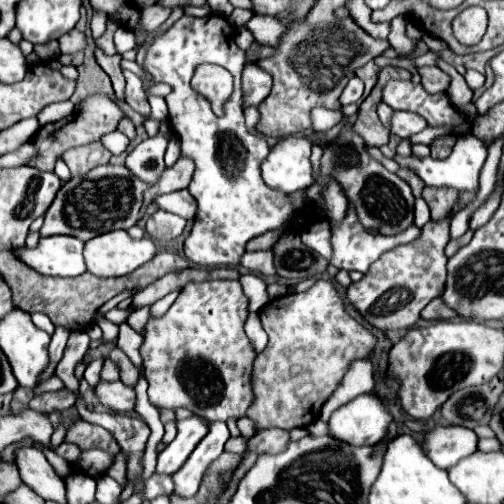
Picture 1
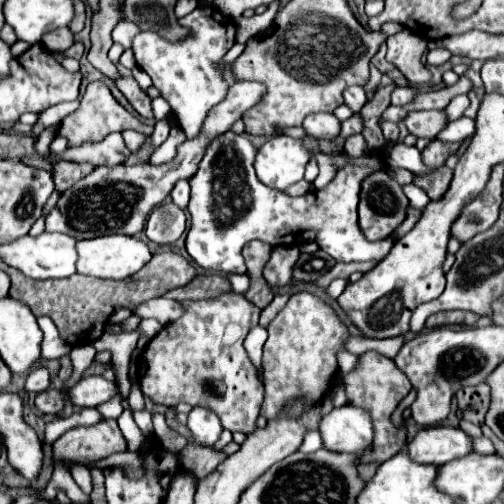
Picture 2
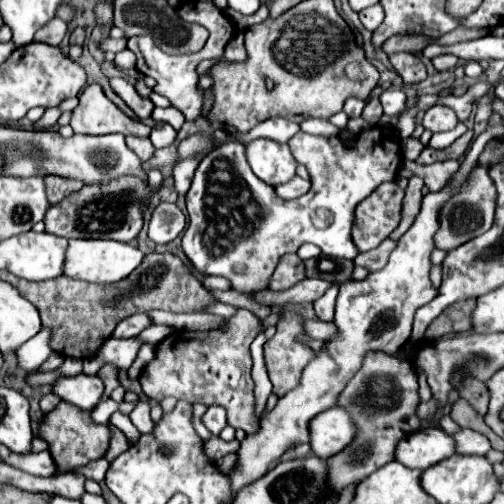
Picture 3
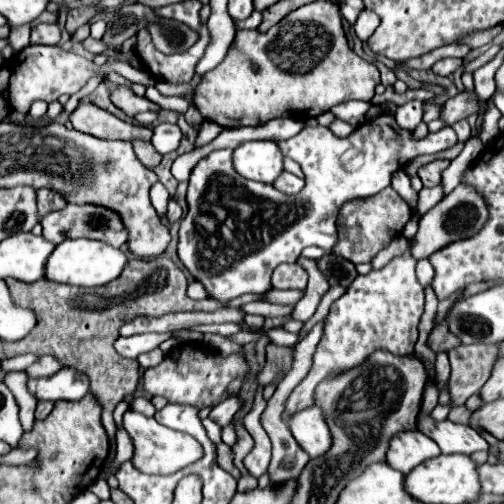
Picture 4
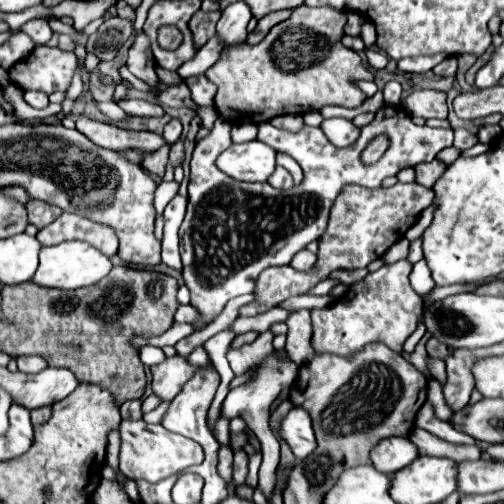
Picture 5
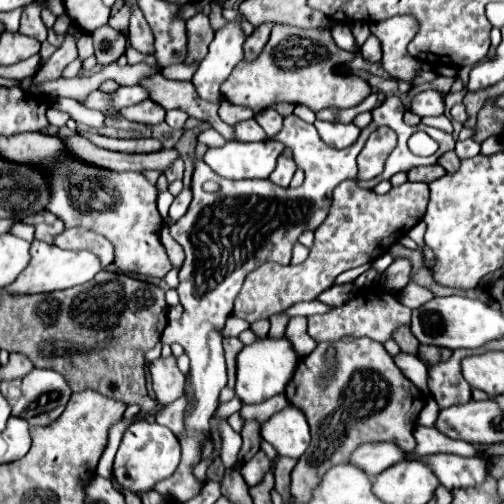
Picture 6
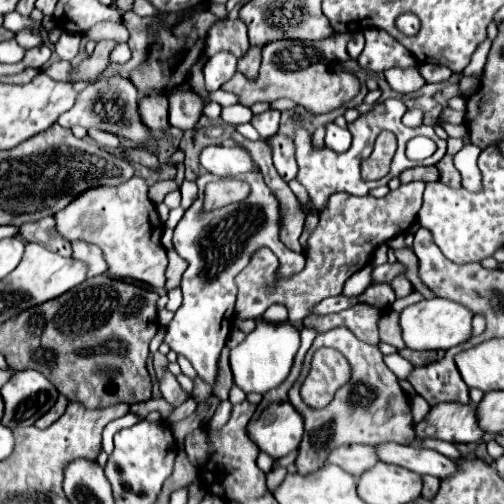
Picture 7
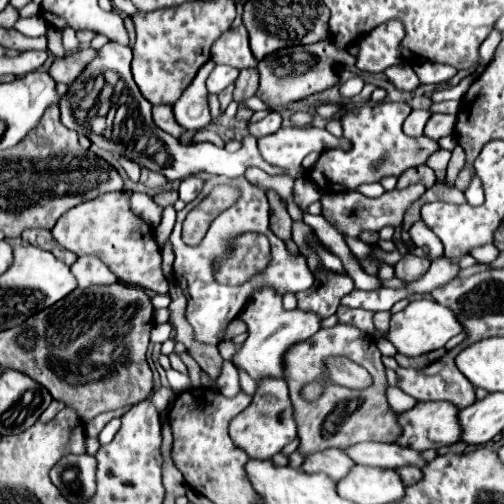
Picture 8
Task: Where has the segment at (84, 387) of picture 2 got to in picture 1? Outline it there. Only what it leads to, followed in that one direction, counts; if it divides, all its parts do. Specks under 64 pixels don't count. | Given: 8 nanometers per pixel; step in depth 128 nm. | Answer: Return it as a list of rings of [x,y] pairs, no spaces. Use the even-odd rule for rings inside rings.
[[[120,380],[112,384],[98,384],[94,390],[100,402],[114,412],[134,412],[136,408],[136,390]]]

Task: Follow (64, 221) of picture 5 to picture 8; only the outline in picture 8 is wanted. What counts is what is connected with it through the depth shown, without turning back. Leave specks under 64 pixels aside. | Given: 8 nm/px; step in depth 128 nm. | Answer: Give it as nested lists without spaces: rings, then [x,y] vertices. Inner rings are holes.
[[[80,256],[72,264],[72,274],[78,280],[80,288],[88,288],[94,284],[112,284],[118,282],[118,278],[106,268],[106,264],[96,256]]]

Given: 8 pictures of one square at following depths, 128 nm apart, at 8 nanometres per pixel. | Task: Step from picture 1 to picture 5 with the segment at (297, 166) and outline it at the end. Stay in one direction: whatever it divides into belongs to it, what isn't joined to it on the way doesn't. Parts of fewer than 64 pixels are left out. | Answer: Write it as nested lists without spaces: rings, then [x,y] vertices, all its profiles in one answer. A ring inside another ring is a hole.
[[[260,140],[232,144],[218,156],[216,166],[236,180],[266,182],[276,168],[276,150]]]

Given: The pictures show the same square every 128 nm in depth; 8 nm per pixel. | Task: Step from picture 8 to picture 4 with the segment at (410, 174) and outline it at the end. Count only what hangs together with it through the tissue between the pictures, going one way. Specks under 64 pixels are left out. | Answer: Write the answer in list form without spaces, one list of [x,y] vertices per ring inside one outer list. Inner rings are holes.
[[[434,160],[434,162],[426,164],[426,166],[422,166],[422,168],[418,170],[418,176],[420,176],[420,180],[424,182],[424,186],[426,186],[426,188],[432,188],[432,186],[440,184],[440,180],[442,180],[442,170],[446,170],[448,164],[450,164],[450,160]]]

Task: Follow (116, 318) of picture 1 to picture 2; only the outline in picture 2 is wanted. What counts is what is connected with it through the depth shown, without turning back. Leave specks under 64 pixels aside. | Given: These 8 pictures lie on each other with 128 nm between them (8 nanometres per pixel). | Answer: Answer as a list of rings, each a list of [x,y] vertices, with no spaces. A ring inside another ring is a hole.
[[[168,298],[148,300],[148,302],[140,304],[136,310],[132,310],[134,316],[140,316],[140,318],[158,318],[162,324],[168,324],[170,320],[180,316],[180,312],[182,310],[178,310],[176,300],[168,300]]]

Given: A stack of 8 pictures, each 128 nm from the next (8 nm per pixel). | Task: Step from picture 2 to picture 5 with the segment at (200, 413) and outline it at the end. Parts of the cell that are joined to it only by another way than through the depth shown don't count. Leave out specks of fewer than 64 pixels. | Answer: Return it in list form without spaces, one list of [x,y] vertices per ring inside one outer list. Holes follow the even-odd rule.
[[[270,354],[258,368],[254,368],[256,374],[250,382],[246,382],[244,386],[238,386],[238,388],[232,388],[222,404],[222,410],[220,410],[220,418],[244,418],[244,422],[250,426],[250,430],[258,436],[260,444],[262,444],[262,456],[264,456],[264,462],[260,466],[260,490],[264,492],[264,496],[268,498],[274,490],[274,484],[276,484],[276,468],[280,464],[280,444],[278,440],[274,438],[270,426],[268,426],[268,410],[270,410],[270,404],[276,400],[276,396],[280,394],[280,390],[290,384],[294,378],[296,378],[296,372],[298,372],[298,366],[294,362],[280,362],[274,354]]]

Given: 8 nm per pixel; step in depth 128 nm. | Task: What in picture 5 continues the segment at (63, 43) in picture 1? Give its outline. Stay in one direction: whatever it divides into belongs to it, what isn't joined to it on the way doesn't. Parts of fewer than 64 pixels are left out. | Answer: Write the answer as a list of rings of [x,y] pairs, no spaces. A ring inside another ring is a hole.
[[[44,18],[30,20],[30,22],[26,22],[20,30],[26,32],[26,34],[34,40],[36,46],[38,46],[38,44],[46,44],[46,42],[52,38],[52,28],[48,26],[48,22],[46,22]]]

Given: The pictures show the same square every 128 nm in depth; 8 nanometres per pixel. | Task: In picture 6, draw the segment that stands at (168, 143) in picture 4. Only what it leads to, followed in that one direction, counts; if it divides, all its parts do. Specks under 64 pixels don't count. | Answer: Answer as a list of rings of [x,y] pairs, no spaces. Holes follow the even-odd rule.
[[[168,110],[166,112],[166,124],[170,128],[174,128],[174,130],[180,130],[184,126],[186,118],[188,118],[188,114],[186,112],[180,112],[180,110]]]

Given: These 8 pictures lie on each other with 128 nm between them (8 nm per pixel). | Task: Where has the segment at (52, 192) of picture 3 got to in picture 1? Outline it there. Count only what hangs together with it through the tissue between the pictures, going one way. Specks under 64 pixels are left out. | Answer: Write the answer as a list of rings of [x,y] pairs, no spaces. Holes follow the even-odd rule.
[[[90,142],[86,146],[70,148],[68,152],[64,152],[62,160],[68,164],[72,176],[80,176],[100,164],[108,164],[110,156],[112,154],[100,142]]]

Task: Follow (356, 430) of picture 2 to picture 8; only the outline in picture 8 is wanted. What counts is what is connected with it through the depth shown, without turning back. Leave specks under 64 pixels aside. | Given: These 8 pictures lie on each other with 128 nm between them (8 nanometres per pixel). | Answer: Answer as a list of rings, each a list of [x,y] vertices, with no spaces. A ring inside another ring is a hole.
[[[264,380],[264,384],[258,384],[252,404],[244,412],[240,412],[236,420],[232,420],[230,436],[240,448],[248,452],[250,458],[270,460],[274,454],[282,452],[282,448],[296,438],[296,422],[294,422],[292,404],[288,398],[286,382],[284,380]]]

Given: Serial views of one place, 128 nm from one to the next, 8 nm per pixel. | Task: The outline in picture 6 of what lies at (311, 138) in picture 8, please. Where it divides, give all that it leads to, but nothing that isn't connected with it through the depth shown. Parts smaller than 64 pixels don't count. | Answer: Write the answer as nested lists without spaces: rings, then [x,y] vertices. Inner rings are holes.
[[[316,119],[314,126],[318,130],[322,140],[332,146],[332,148],[346,148],[352,146],[358,136],[360,136],[360,128],[350,124],[340,124],[340,122],[328,122]],[[280,156],[280,158],[278,158],[278,164],[276,164],[276,170],[270,174],[270,180],[272,180],[276,186],[288,188],[288,184],[290,184],[294,172],[296,172],[296,164],[294,164],[294,160]]]

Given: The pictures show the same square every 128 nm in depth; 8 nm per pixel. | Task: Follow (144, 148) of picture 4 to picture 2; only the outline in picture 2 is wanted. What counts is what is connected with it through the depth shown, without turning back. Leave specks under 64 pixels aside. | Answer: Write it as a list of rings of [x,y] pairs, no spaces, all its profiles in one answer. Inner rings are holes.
[[[124,130],[122,136],[124,136],[124,140],[126,140],[126,146],[128,146],[132,152],[138,150],[138,148],[142,146],[142,142],[144,142],[144,134],[140,134],[140,132],[136,132],[136,130]]]

